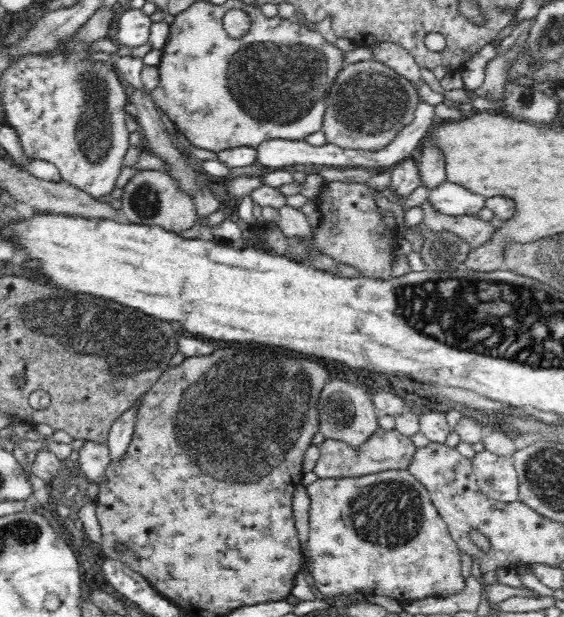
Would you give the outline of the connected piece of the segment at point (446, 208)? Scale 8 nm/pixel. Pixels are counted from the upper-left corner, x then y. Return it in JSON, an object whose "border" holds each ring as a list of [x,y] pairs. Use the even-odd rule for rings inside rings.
{"border":[[[448,181],[429,191],[430,196],[427,201],[442,215],[475,216],[485,206],[485,196],[474,194],[460,185]]]}

